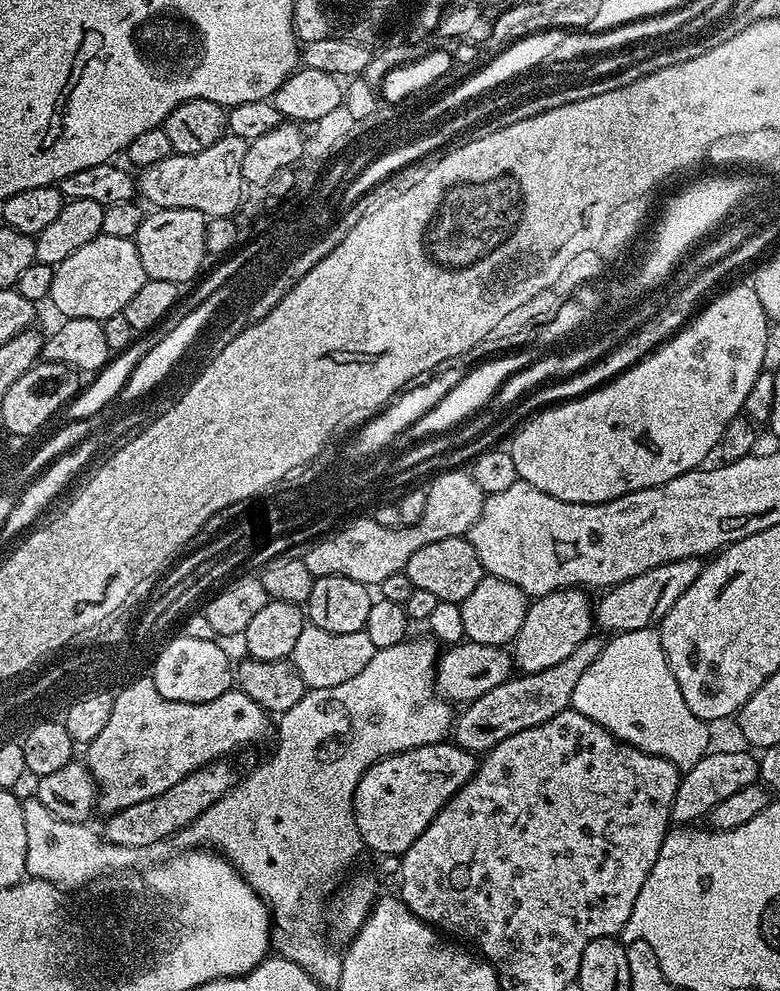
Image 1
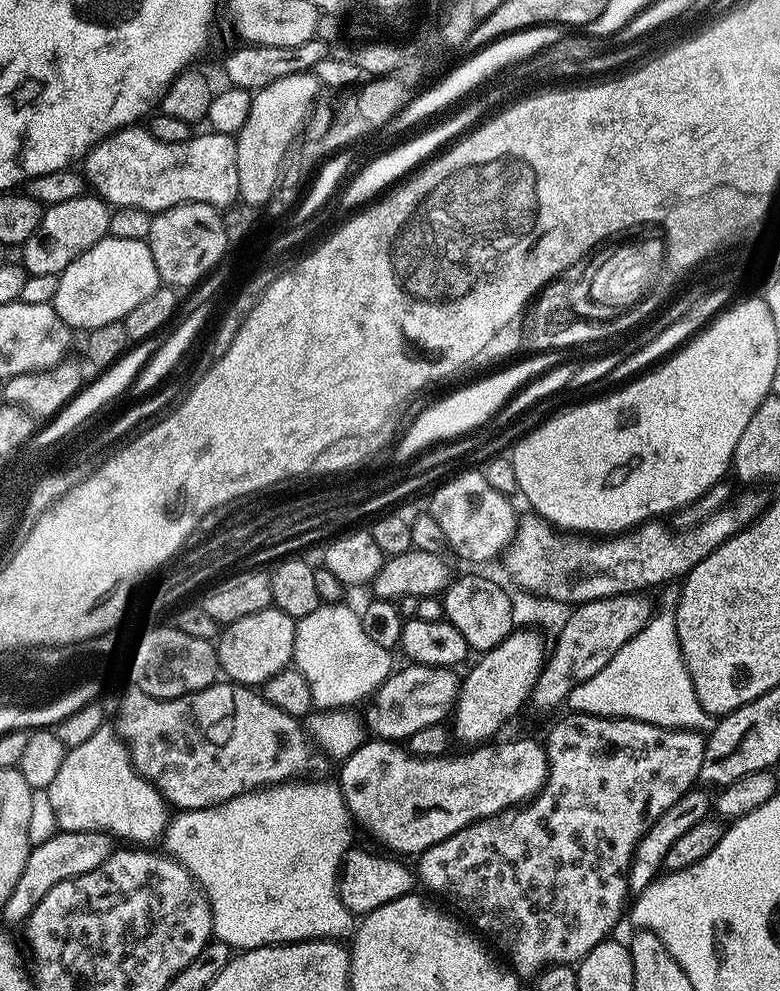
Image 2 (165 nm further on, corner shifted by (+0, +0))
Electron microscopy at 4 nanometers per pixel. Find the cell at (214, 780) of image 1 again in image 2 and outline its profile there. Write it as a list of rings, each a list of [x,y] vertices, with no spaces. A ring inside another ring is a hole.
[[[74,830],[73,832],[57,831],[41,844],[35,845],[26,858],[26,870],[22,870],[22,878],[18,878],[18,886],[10,894],[10,898],[2,906],[2,912],[10,923],[27,921],[28,916],[42,902],[42,898],[54,885],[63,880],[69,880],[82,874],[90,874],[90,870],[98,870],[106,858],[114,851],[113,837],[107,832],[94,830]]]

